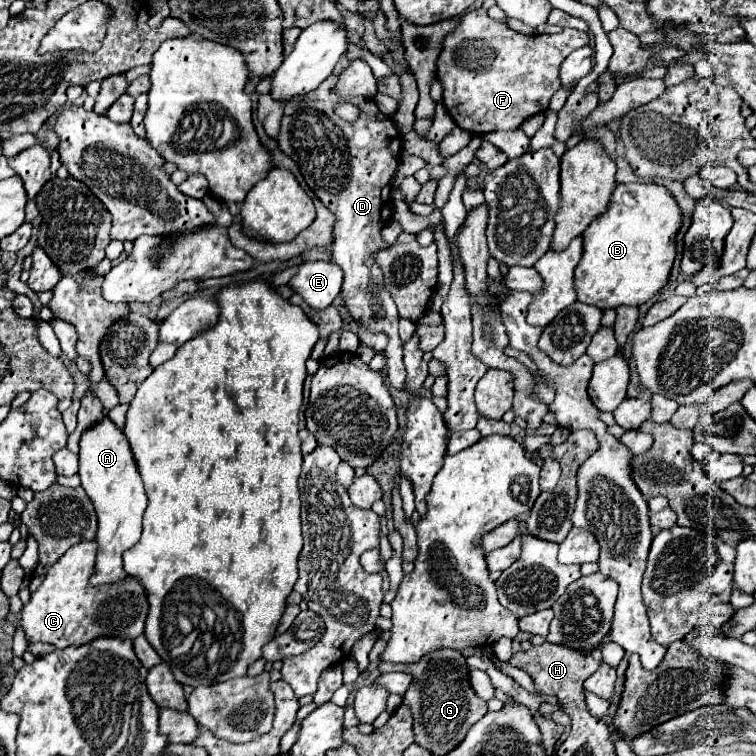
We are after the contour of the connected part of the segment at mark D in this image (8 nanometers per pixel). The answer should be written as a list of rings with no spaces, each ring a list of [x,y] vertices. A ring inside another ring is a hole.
[[[327,77],[309,97],[295,97],[285,103],[285,115],[281,121],[281,135],[277,139],[279,149],[291,157],[309,189],[319,201],[335,215],[333,225],[333,249],[331,263],[343,271],[341,299],[353,321],[361,323],[373,333],[385,333],[389,337],[383,349],[387,357],[387,381],[393,389],[403,391],[405,367],[397,333],[397,307],[383,287],[383,271],[375,261],[375,253],[387,249],[389,243],[381,239],[385,223],[391,221],[392,181],[397,171],[397,153],[401,151],[401,133],[391,125],[391,119],[383,115],[371,99],[355,97],[353,103],[361,109],[361,117],[355,123],[345,123],[337,117],[337,95],[331,91],[337,77]]]

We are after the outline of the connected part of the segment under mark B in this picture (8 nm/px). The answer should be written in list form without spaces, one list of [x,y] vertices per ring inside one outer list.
[[[655,183],[617,185],[609,209],[583,233],[583,257],[575,269],[577,301],[599,309],[617,309],[621,305],[639,307],[649,301],[669,279],[675,259],[675,235],[681,227],[681,211],[673,195]]]

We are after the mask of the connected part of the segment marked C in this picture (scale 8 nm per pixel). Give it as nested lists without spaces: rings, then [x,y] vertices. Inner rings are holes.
[[[81,541],[81,545],[69,549],[69,553],[65,553],[65,557],[61,557],[61,561],[49,569],[39,589],[31,593],[29,603],[25,603],[19,613],[9,613],[7,623],[15,629],[21,627],[29,643],[51,643],[57,649],[85,645],[101,635],[131,639],[141,635],[149,609],[141,583],[127,577],[125,581],[113,585],[89,585],[89,577],[95,567],[95,553],[95,541]]]

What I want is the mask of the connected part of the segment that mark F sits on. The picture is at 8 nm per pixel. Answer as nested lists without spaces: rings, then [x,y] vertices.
[[[475,9],[461,17],[461,25],[455,33],[445,37],[445,49],[437,59],[437,79],[443,83],[443,103],[455,123],[469,133],[489,133],[497,129],[517,129],[525,119],[535,113],[543,113],[549,107],[553,93],[561,87],[559,67],[565,57],[587,45],[589,37],[577,29],[563,29],[559,35],[521,35],[509,29],[505,23],[493,21],[487,9]]]

